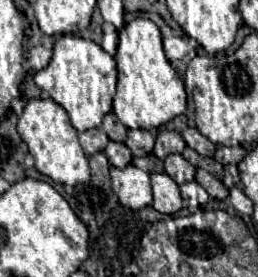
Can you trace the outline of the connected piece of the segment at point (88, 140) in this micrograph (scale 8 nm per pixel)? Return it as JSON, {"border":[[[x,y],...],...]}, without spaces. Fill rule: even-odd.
{"border":[[[97,128],[97,130],[81,132],[81,134],[79,134],[79,142],[81,142],[85,154],[91,156],[91,154],[95,154],[95,152],[103,152],[105,146],[109,144],[109,138],[107,138],[107,134],[105,134],[101,128]]]}

